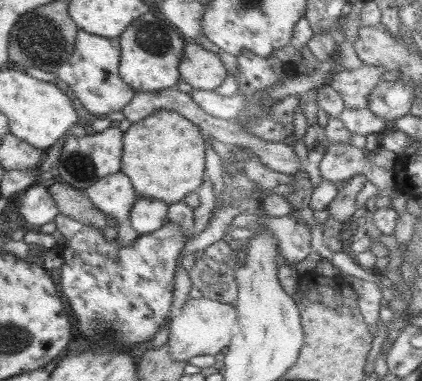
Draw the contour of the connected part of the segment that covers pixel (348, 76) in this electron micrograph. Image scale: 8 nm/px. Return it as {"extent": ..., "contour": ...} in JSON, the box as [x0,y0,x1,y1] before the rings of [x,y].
{"extent":[328,64,384,108],"contour":[[[363,64],[357,69],[338,68],[328,84],[342,97],[345,108],[369,108],[368,95],[384,74],[382,65]]]}

